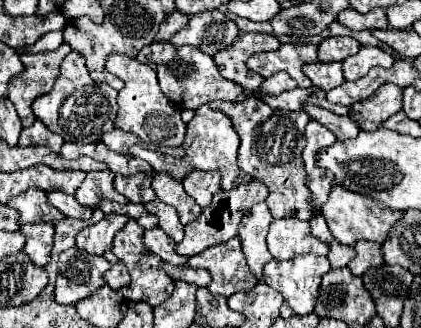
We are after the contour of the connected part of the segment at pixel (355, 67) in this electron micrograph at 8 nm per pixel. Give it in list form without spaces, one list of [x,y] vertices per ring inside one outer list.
[[[361,46],[361,50],[355,56],[349,56],[343,60],[345,80],[357,80],[375,66],[391,68],[393,62],[395,62],[395,58],[385,50],[375,48],[375,46]]]

